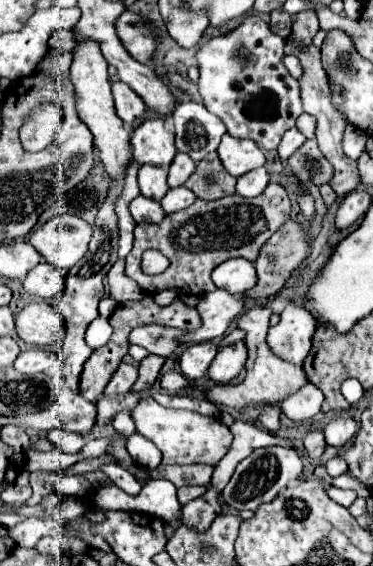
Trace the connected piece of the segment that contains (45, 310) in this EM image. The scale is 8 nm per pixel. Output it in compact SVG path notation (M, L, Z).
M34 302L16 316L16 332L26 344L44 348L64 340L66 322L48 302Z

